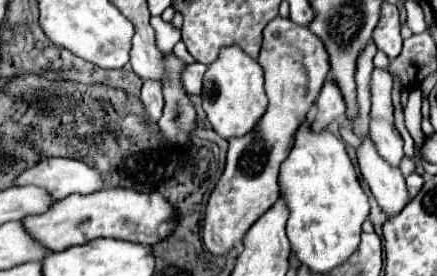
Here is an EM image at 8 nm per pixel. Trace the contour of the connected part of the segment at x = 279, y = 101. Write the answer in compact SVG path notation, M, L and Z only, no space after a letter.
M275 17L263 29L259 65L265 71L265 93L269 107L253 133L229 141L223 175L209 195L203 217L203 243L213 255L223 255L243 239L247 229L279 199L279 167L293 147L293 133L307 117L315 97L329 73L329 53L321 39L291 19Z

